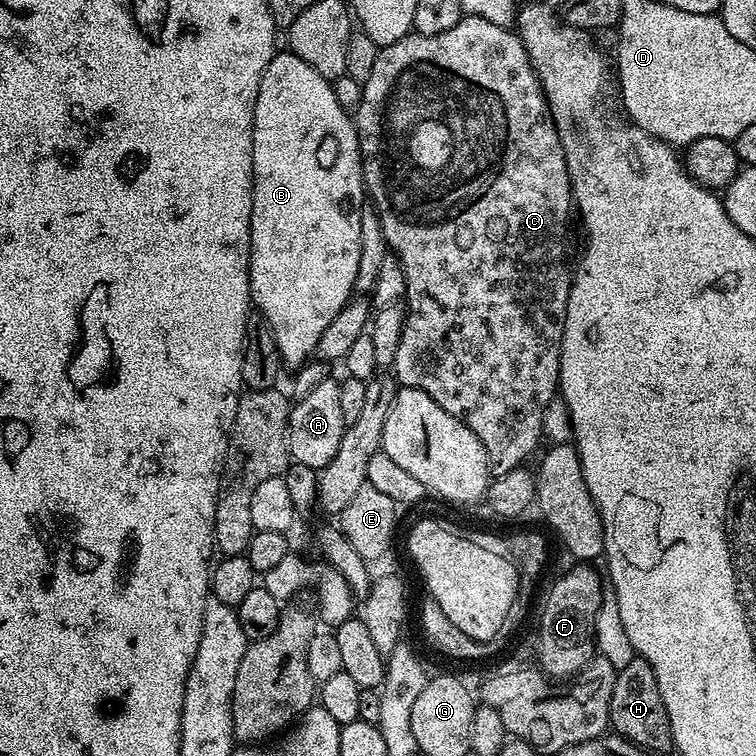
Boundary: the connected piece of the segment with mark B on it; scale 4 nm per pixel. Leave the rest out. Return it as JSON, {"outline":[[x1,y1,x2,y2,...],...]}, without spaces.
{"outline":[[287,50,277,51,270,66,262,74,262,82,258,86,258,102,254,106,254,122,252,123,252,217,250,218,250,258,248,259,248,285,252,291,250,297,255,311,261,312,270,326,280,351,281,361,285,365,299,366,315,353,318,342,322,338,322,330,334,322,338,310,345,308,353,299,355,274,358,272,359,258,359,224,357,213,348,212,344,203,349,200,356,206,363,205,366,200,364,191,364,165,360,163,360,143,356,137,356,125,353,117,342,106,338,106,338,98,334,98,332,81,322,78,314,66,306,66,302,58,298,58]]}

